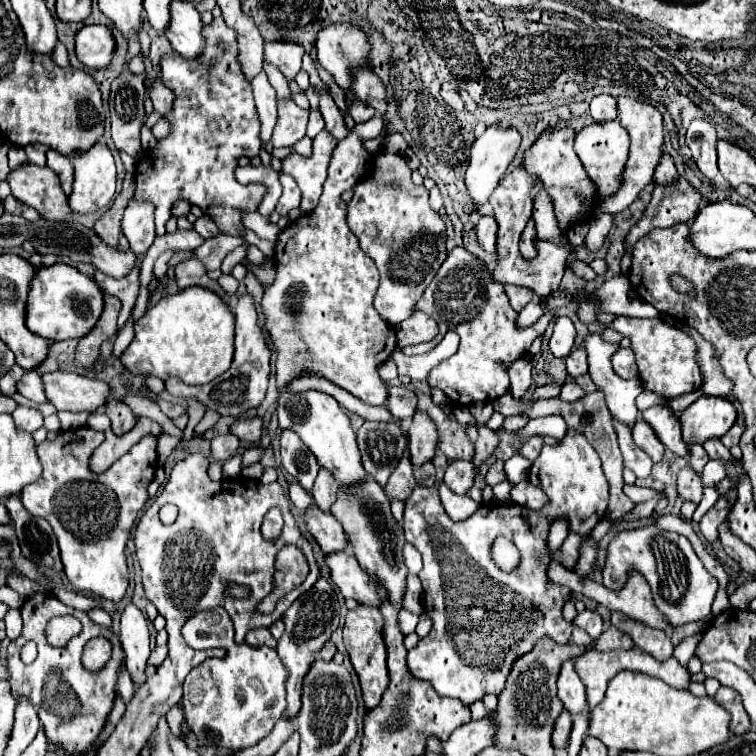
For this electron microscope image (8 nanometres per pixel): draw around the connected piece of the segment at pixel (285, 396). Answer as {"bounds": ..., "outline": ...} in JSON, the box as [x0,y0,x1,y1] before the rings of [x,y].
{"bounds":[278,391,368,487],"outline":[[[284,391],[278,399],[278,421],[280,429],[290,429],[300,435],[304,445],[316,455],[322,469],[332,471],[338,487],[356,487],[368,479],[368,473],[362,467],[362,457],[356,445],[356,433],[352,431],[350,419],[344,409],[320,391],[306,391],[306,393],[290,393]]]}

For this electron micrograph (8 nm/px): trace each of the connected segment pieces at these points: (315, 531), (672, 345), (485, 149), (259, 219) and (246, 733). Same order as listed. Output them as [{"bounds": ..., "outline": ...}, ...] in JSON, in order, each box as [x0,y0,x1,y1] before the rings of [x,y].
[{"bounds":[304,503,348,553],"outline":[[[314,503],[308,511],[304,511],[304,521],[306,521],[306,531],[316,539],[316,543],[320,545],[320,549],[324,553],[332,553],[332,551],[342,551],[348,543],[348,539],[344,541],[344,529],[342,523],[332,517],[330,513],[320,511]]]},{"bounds":[608,317,702,401],"outline":[[[616,317],[608,327],[632,341],[632,351],[634,351],[634,357],[636,357],[638,377],[640,377],[642,387],[646,391],[652,391],[652,393],[664,397],[666,401],[670,401],[678,395],[700,389],[702,375],[700,375],[698,363],[694,361],[696,345],[690,339],[690,335],[686,335],[684,331],[680,331],[674,325],[668,325],[662,319]]]},{"bounds":[464,123,520,213],"outline":[[[498,123],[488,127],[472,145],[470,149],[470,163],[468,163],[468,169],[466,169],[466,175],[464,175],[464,181],[466,181],[466,187],[468,187],[468,193],[474,201],[474,213],[478,213],[478,209],[482,205],[488,203],[492,191],[496,189],[496,185],[500,183],[500,179],[506,175],[506,169],[508,165],[512,163],[518,147],[520,147],[520,133],[510,127],[510,129],[502,129]]]},{"bounds":[242,213,280,243],"outline":[[[244,213],[242,215],[242,221],[244,221],[244,225],[250,229],[250,231],[254,231],[260,239],[266,239],[266,241],[270,241],[270,243],[276,243],[276,239],[278,239],[278,235],[280,235],[280,229],[278,229],[278,225],[274,225],[274,223],[270,223],[266,217],[262,217],[260,213]]]},{"bounds":[182,645,286,751],"outline":[[[232,645],[226,657],[212,657],[200,663],[196,671],[186,675],[182,695],[184,717],[198,743],[238,751],[264,739],[286,709],[286,675],[276,649],[266,645]]]}]

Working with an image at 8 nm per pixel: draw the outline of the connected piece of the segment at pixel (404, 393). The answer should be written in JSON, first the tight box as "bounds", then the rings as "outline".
{"bounds":[386,387,416,419],"outline":[[[390,387],[386,407],[396,419],[408,419],[416,413],[416,395],[406,387]]]}

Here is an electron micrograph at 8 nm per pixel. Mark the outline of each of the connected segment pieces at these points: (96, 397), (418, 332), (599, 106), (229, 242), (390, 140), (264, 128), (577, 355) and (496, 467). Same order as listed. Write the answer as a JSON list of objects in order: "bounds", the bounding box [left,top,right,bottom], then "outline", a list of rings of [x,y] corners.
[{"bounds":[42,371,110,413],"outline":[[[54,371],[42,375],[46,397],[58,411],[94,413],[108,403],[110,385],[94,377],[78,375],[74,371]]]},{"bounds":[396,311,438,347],"outline":[[[416,311],[404,323],[396,325],[396,333],[398,333],[398,347],[406,347],[430,341],[438,333],[438,325],[428,315]]]},{"bounds":[590,95,618,123],"outline":[[[598,95],[590,103],[590,115],[596,123],[604,121],[614,121],[618,119],[618,109],[616,109],[616,99],[610,95]]]},{"bounds":[194,235,242,267],"outline":[[[216,235],[212,239],[206,239],[196,251],[194,251],[194,259],[200,259],[200,263],[204,263],[204,267],[220,267],[222,259],[226,257],[228,251],[232,251],[234,247],[242,245],[242,239],[238,237],[230,237],[230,235]]]},{"bounds":[384,135,406,155],"outline":[[[388,135],[386,137],[386,143],[384,143],[384,147],[386,147],[386,151],[388,153],[394,153],[394,155],[404,155],[404,151],[406,151],[406,141],[404,141],[404,137],[402,135]]]},{"bounds":[252,71,278,143],"outline":[[[262,71],[258,77],[252,79],[254,89],[254,101],[256,101],[256,113],[260,119],[260,139],[262,143],[270,143],[272,131],[278,121],[278,109],[276,109],[276,93],[272,85],[266,79],[266,73]]]},{"bounds":[566,349,588,377],"outline":[[[574,349],[568,357],[566,357],[566,371],[570,377],[580,377],[588,371],[588,363],[586,363],[586,355],[584,349]]]},{"bounds":[486,461,506,485],"outline":[[[496,461],[488,473],[486,473],[486,483],[488,485],[496,485],[500,481],[506,481],[506,473],[504,473],[504,461]]]}]

